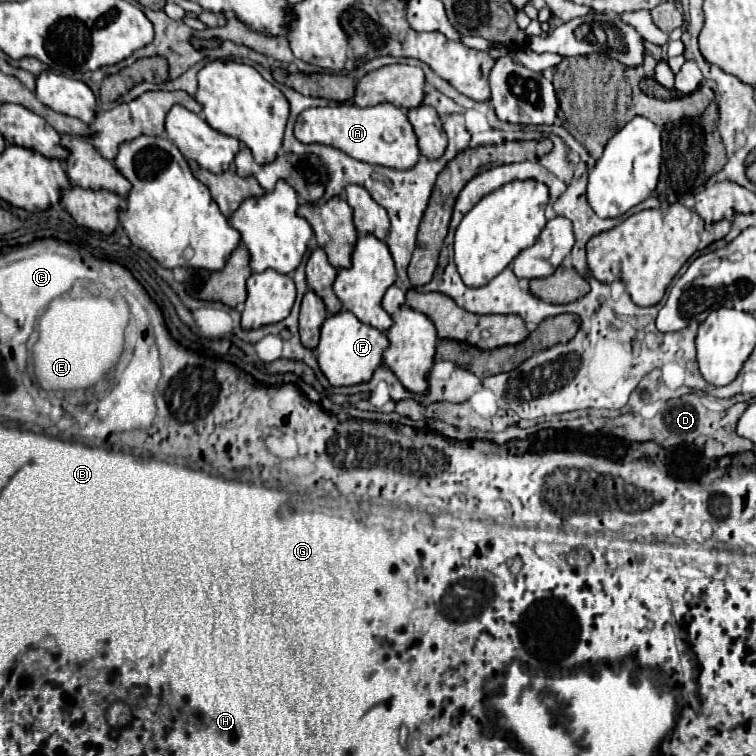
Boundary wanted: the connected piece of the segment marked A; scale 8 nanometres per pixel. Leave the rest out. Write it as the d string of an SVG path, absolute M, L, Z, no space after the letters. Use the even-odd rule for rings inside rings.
M339 103L333 107L305 109L295 123L295 137L301 143L323 143L339 151L345 151L357 161L371 165L383 165L393 169L411 169L419 161L417 137L405 113L391 105L379 103L373 107L357 107L351 103Z

